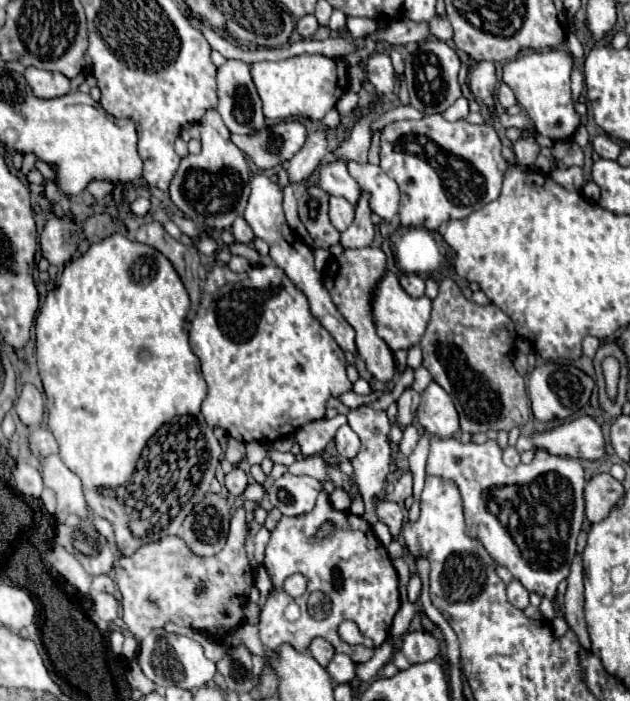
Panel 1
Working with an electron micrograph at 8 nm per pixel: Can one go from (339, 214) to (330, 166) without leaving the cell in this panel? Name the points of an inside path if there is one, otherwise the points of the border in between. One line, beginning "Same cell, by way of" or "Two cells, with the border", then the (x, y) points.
Two cells, with the border (329, 196), (344, 198), (346, 199), (346, 201), (349, 201), (355, 208)

